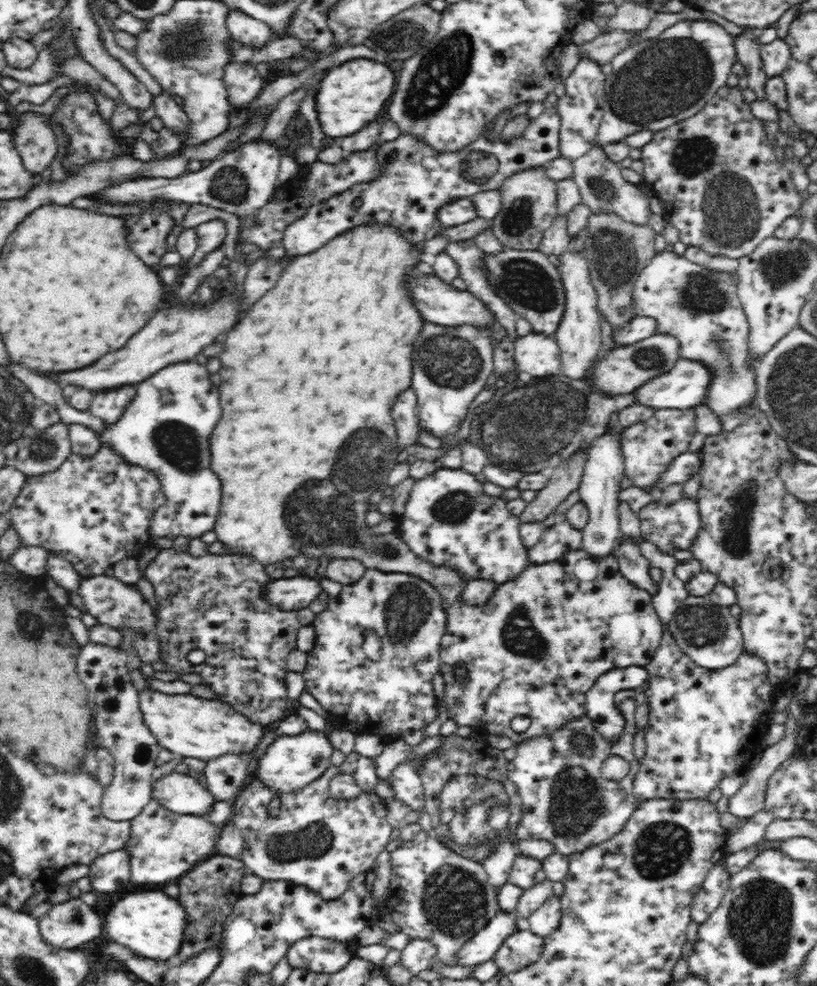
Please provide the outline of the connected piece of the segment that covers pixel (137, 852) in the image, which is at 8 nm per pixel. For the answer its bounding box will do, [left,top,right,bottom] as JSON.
[124,798,222,884]

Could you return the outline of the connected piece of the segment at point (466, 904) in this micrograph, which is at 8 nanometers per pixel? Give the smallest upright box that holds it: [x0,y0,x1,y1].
[388,830,501,966]

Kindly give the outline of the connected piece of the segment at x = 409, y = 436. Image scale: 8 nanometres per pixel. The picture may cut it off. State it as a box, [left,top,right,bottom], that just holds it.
[392,390,421,446]

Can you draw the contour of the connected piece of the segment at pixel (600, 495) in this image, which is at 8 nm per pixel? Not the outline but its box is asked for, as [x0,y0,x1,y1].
[579,431,624,559]

